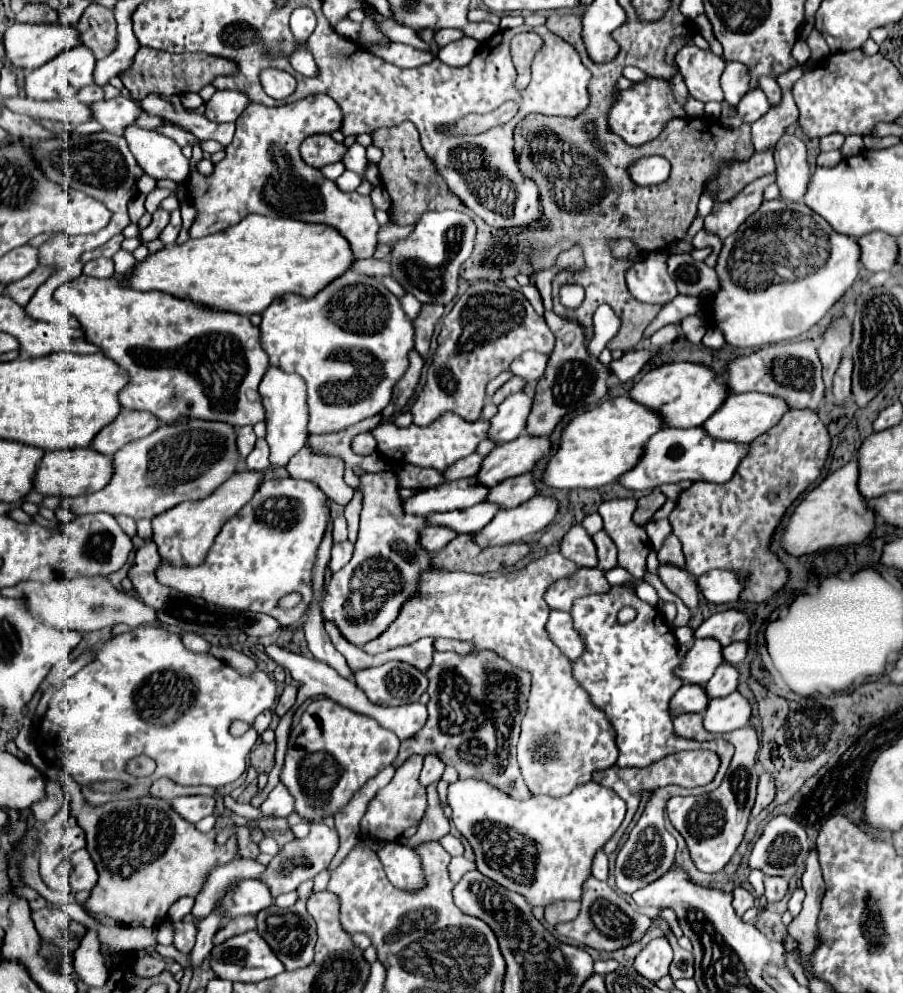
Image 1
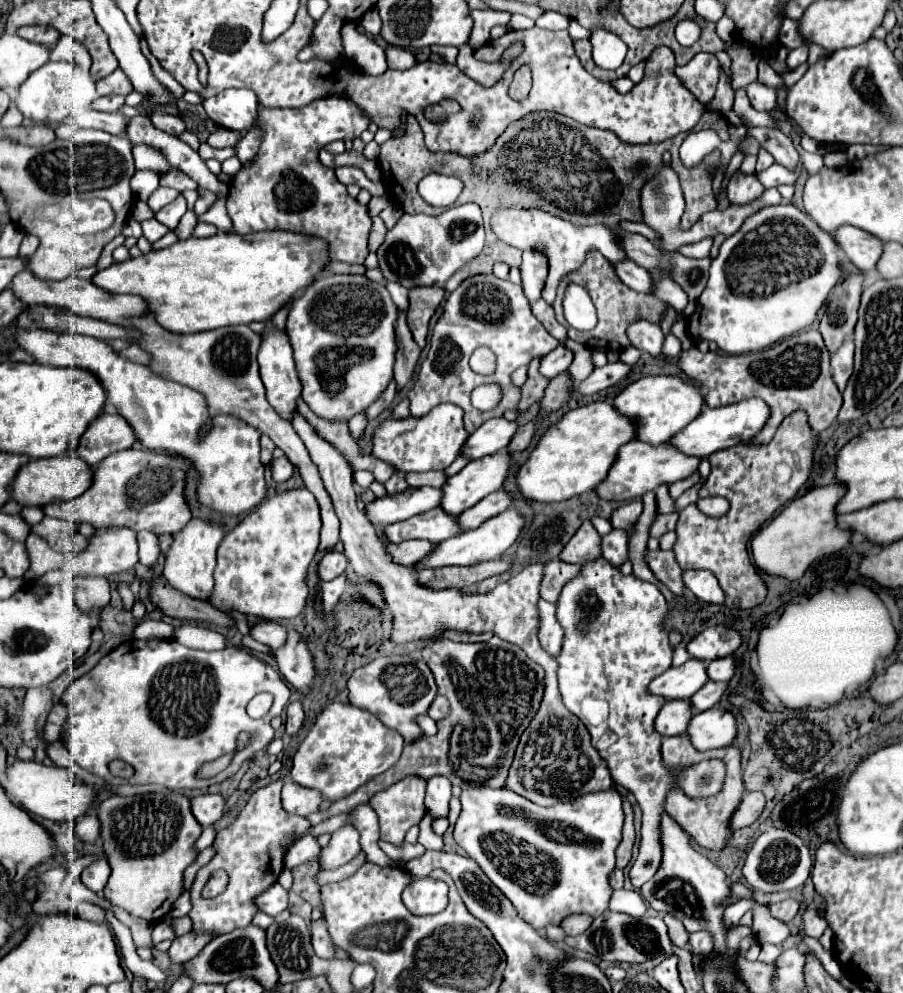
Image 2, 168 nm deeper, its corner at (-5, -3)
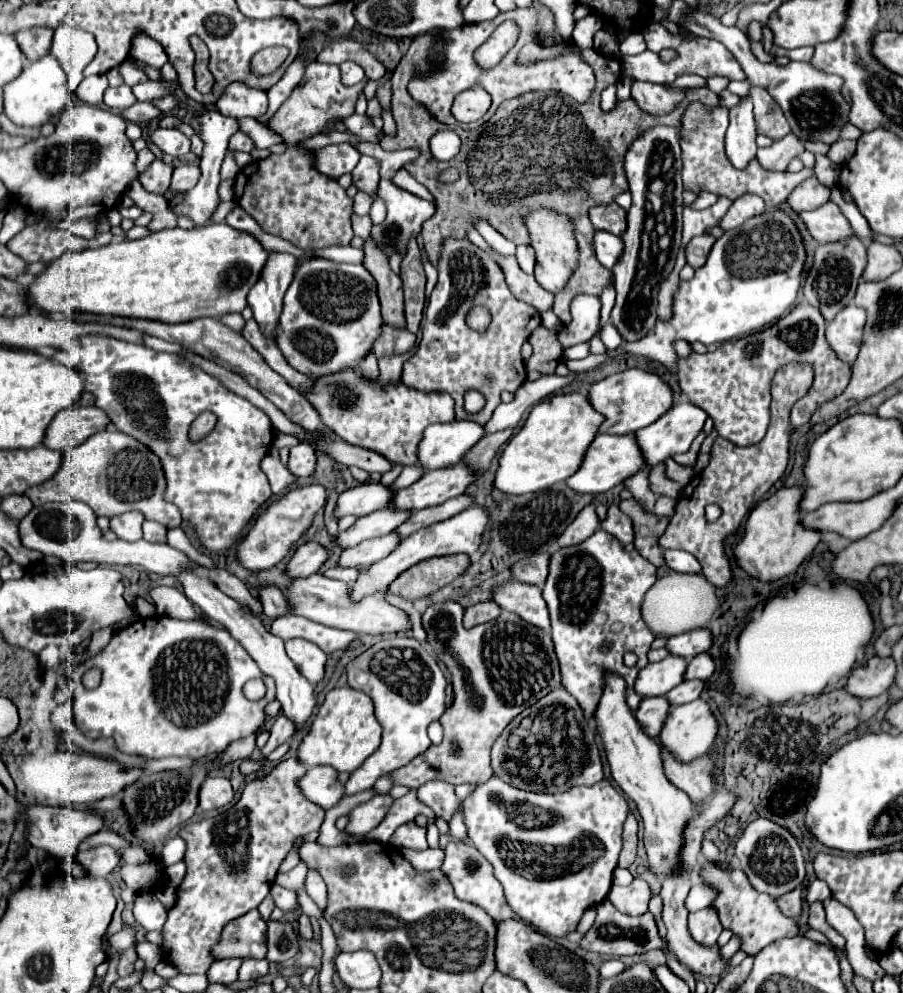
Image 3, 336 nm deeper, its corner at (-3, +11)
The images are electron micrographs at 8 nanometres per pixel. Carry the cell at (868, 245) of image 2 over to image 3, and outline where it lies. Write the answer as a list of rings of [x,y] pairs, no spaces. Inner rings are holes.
[[[834,202],[822,204],[808,212],[798,212],[798,218],[806,224],[808,232],[816,242],[844,240],[846,236],[854,234],[848,220],[842,216],[840,208]]]

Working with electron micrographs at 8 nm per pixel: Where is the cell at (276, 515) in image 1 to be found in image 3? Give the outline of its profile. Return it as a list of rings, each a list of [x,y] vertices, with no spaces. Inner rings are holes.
[[[320,484],[296,486],[286,496],[272,502],[268,506],[268,510],[254,522],[254,526],[250,528],[246,538],[236,546],[240,564],[248,570],[264,570],[264,568],[270,568],[276,562],[280,562],[288,554],[290,546],[306,532],[314,514],[320,508],[324,508],[324,504],[326,504],[326,488]]]

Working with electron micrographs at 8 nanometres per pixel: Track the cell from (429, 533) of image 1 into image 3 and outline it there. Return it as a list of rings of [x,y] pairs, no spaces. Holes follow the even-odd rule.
[[[386,534],[382,538],[374,538],[374,540],[364,540],[362,544],[342,550],[340,554],[340,566],[342,568],[352,568],[352,566],[368,566],[374,564],[382,558],[386,558],[396,546],[398,546],[400,538],[394,534]]]

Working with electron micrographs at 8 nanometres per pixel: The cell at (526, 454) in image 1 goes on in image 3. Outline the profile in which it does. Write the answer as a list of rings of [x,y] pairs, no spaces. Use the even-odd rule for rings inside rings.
[[[460,462],[458,468],[444,468],[442,472],[424,474],[414,484],[396,490],[392,500],[388,502],[390,510],[414,512],[430,506],[438,506],[448,498],[454,498],[474,482],[474,472],[470,474],[468,468]]]

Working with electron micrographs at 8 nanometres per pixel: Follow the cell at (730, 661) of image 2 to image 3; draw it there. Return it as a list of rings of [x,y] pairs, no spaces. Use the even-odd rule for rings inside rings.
[[[702,654],[696,656],[694,660],[688,662],[688,668],[684,672],[684,680],[708,680],[714,672],[714,662],[710,658],[710,654]]]

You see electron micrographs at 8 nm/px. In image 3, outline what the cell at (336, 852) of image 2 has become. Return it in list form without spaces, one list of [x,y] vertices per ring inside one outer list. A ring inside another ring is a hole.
[[[372,796],[368,802],[358,804],[350,812],[350,822],[346,830],[356,836],[366,836],[370,830],[374,830],[392,808],[394,798],[392,796]]]

